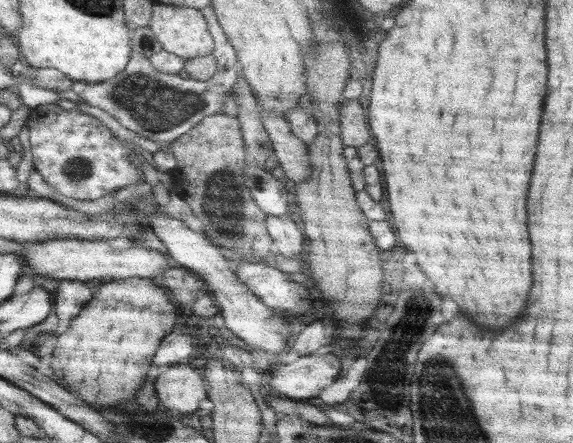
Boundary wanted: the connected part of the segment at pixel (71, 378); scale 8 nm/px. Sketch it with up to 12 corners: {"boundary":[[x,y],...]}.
{"boundary":[[150,279],[104,283],[50,362],[92,408],[160,402],[144,379],[174,305]]}

